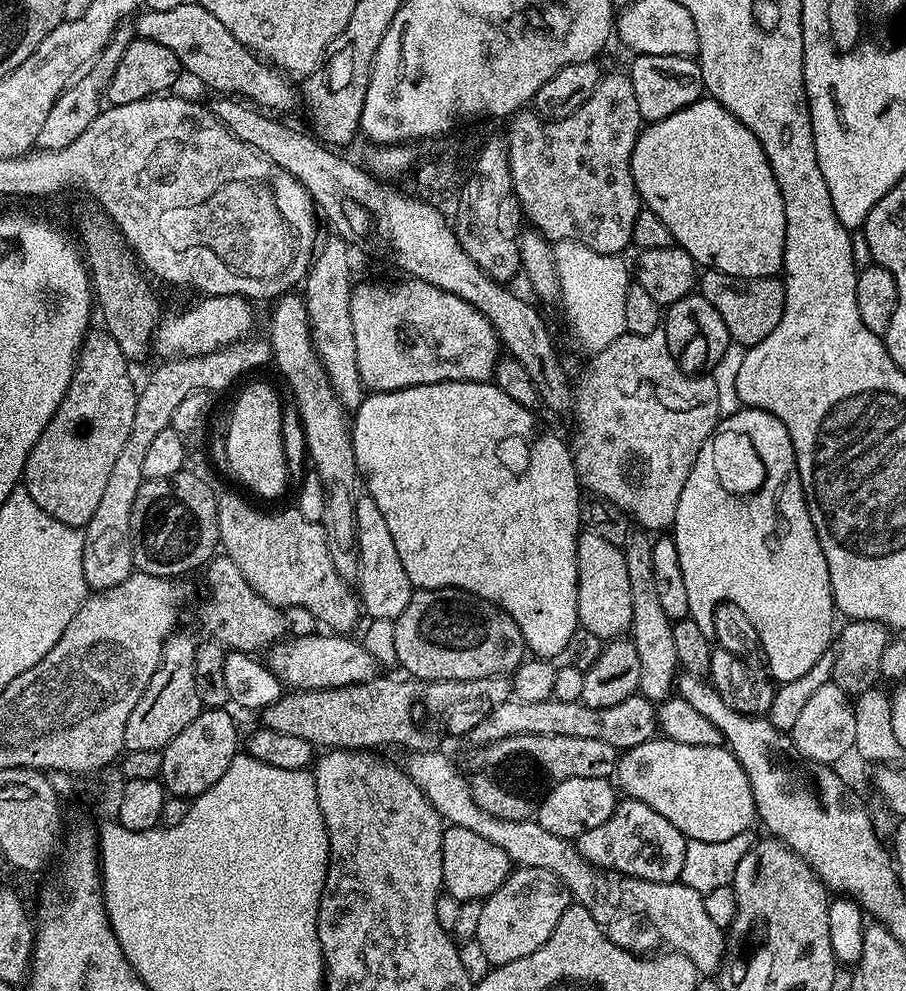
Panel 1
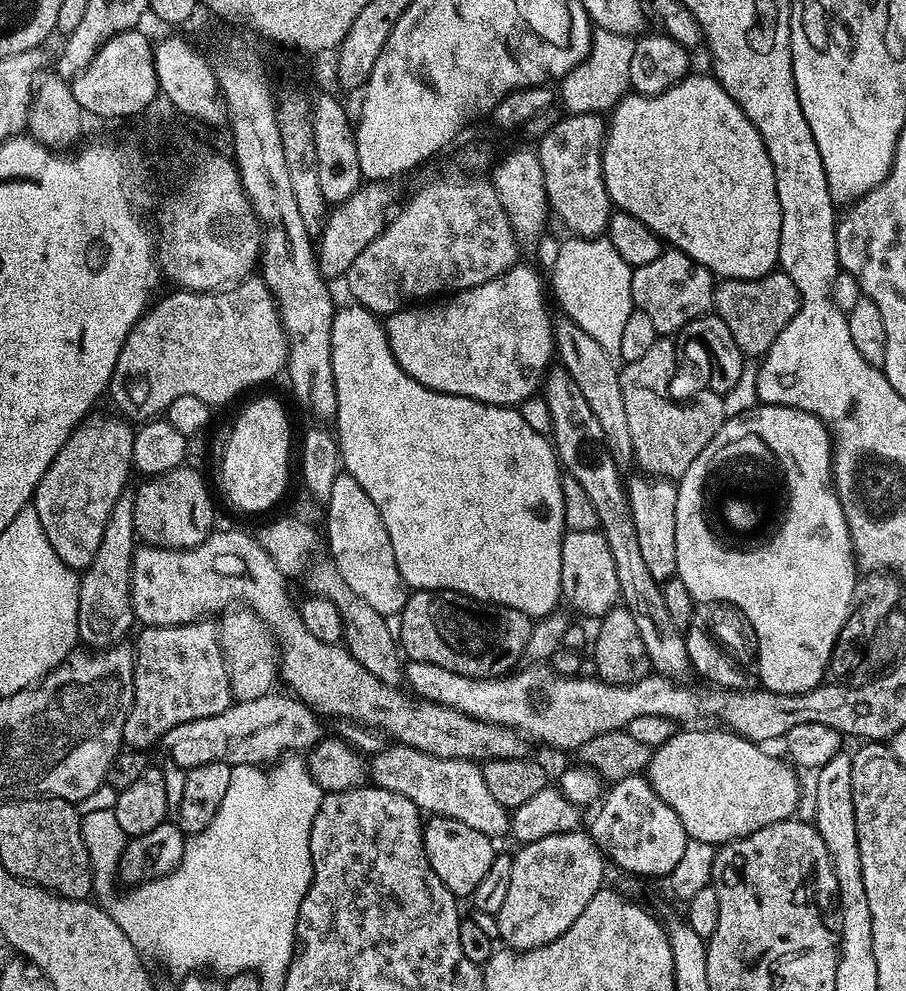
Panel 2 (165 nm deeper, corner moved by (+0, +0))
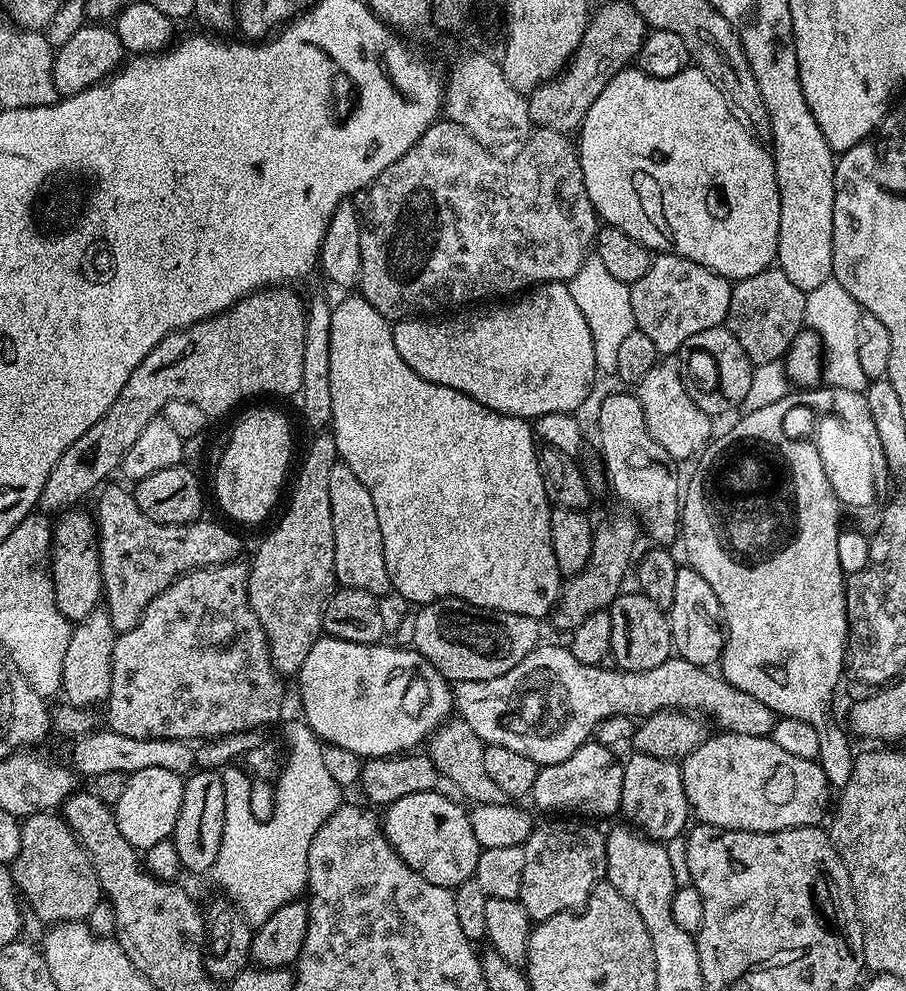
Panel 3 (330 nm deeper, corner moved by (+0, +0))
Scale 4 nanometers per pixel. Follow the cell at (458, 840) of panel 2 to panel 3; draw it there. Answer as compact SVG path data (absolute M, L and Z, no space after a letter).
M440 790L423 792L422 794L409 794L407 798L398 798L398 802L387 805L382 816L384 837L390 842L390 846L426 882L434 882L434 886L455 889L462 882L473 879L475 867L478 866L481 846L478 838L474 838L474 826L470 826L470 818L466 808L455 804L448 796L443 796Z

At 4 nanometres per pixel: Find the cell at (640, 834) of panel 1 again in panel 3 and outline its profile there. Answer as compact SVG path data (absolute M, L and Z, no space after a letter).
M641 752L623 761L622 802L620 812L631 827L652 840L667 842L681 835L689 827L690 809L686 790L682 786L680 764L675 760L663 760Z

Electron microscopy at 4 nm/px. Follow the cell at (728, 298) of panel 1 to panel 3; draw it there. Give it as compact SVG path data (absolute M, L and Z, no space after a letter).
M773 266L733 283L726 326L753 365L775 364L783 361L794 338L805 327L805 314L805 289L794 286L779 266Z

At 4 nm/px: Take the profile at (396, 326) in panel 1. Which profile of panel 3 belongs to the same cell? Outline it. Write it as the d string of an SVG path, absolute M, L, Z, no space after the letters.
M567 283L537 284L527 294L517 295L507 302L493 303L492 306L493 308L489 312L472 312L468 317L448 316L445 320L436 320L440 318L413 318L395 321L392 324L394 346L398 346L398 354L402 354L402 362L406 362L406 366L410 366L410 370L414 370L422 378L426 378L438 386L450 386L454 390L474 398L482 407L501 412L507 416L535 418L542 414L554 414L555 412L575 413L576 408L582 407L584 399L591 394L592 383L595 382L596 376L598 377L598 369L594 358L594 338L590 338L590 326L586 326L586 318L582 318L582 310L578 310L577 304L574 303Z

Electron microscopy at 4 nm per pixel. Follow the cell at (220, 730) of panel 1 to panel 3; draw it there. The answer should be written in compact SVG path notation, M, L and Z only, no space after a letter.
M197 770L184 781L182 810L170 837L178 850L180 867L187 872L211 873L222 846L222 830L226 822L224 778L216 770Z

